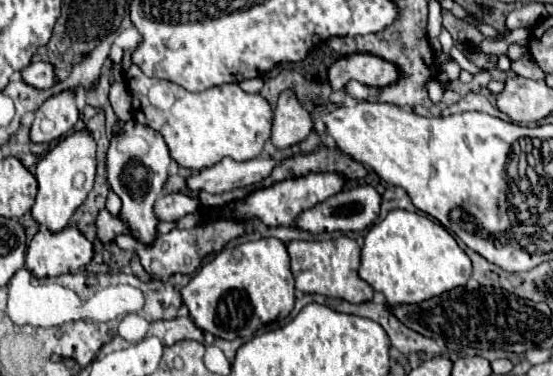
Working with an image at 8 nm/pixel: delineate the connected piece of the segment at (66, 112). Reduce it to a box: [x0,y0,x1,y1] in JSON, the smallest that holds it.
[31,92,79,144]

